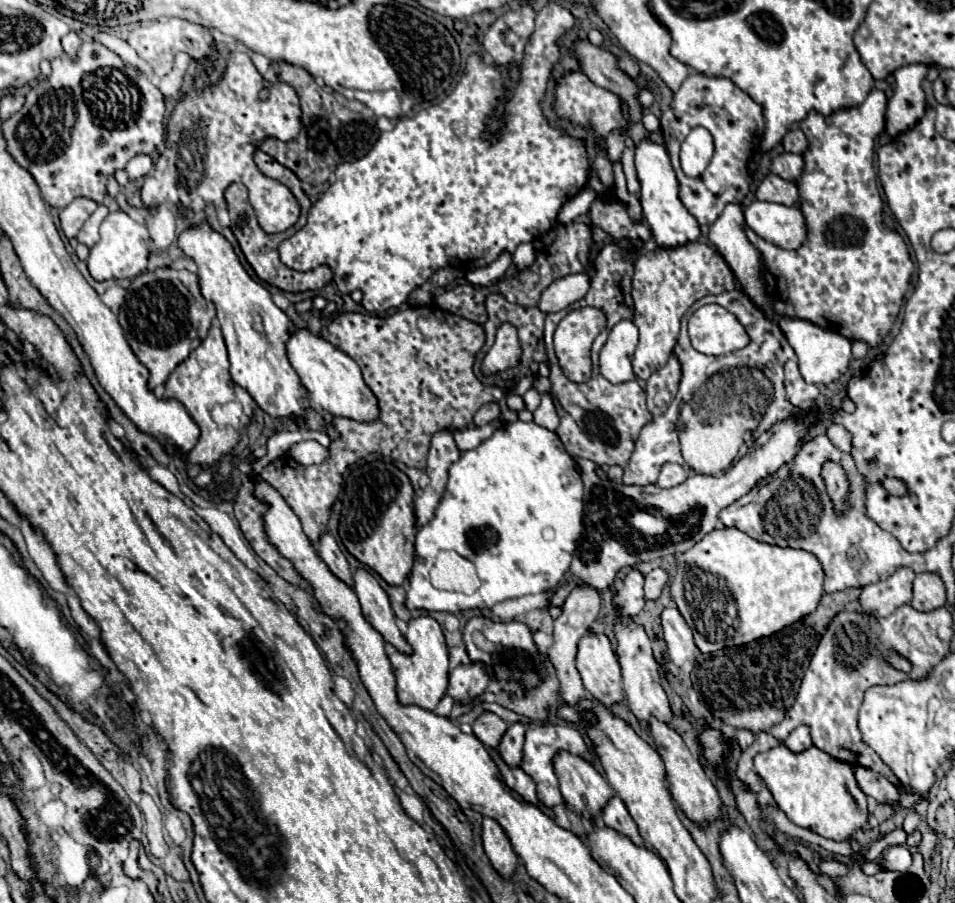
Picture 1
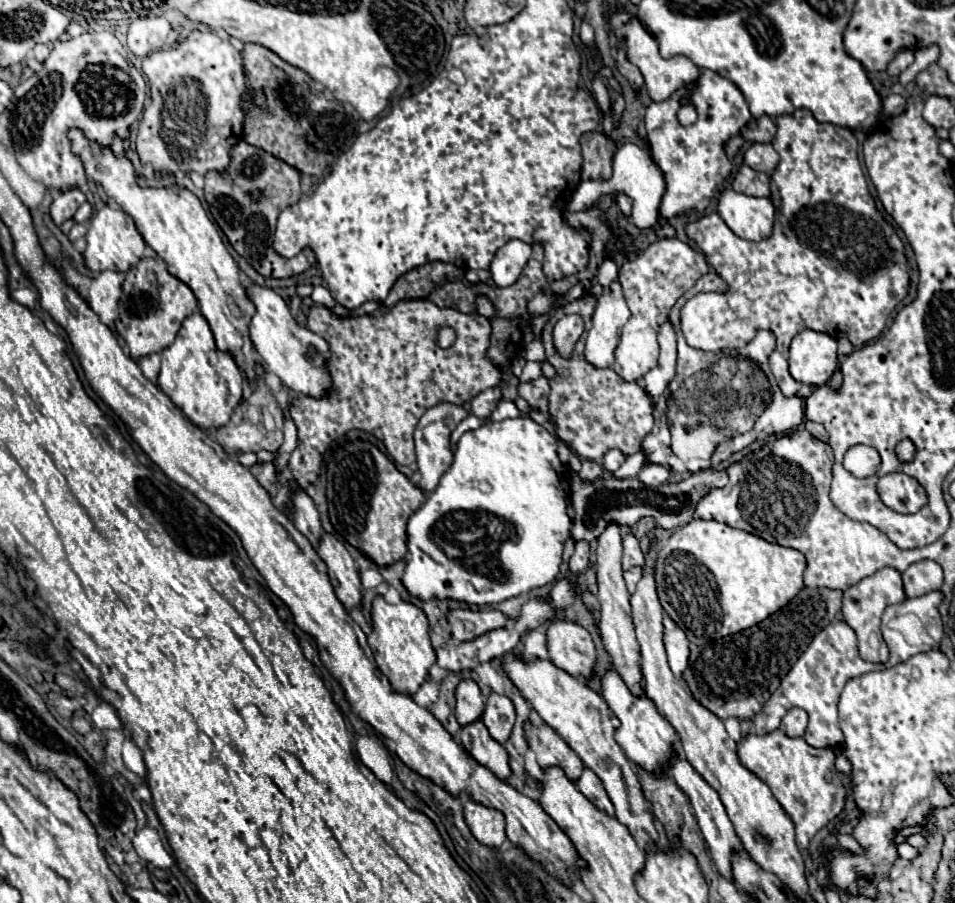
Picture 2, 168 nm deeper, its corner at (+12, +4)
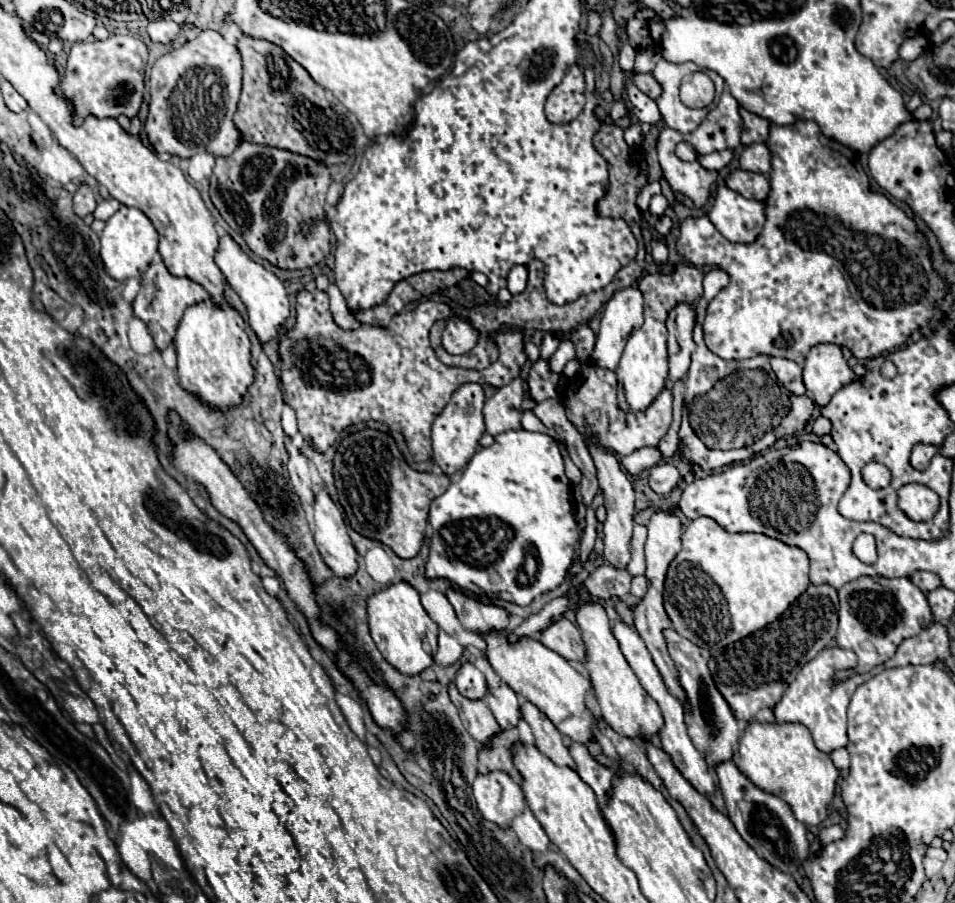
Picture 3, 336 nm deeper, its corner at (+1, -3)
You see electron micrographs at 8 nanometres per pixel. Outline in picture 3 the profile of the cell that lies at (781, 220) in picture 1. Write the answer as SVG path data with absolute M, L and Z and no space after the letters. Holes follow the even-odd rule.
M719 184L709 220L727 240L749 244L755 242L763 230L765 204L759 200L747 200L725 184Z

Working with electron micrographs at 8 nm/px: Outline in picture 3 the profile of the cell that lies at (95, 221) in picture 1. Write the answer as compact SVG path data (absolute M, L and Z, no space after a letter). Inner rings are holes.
M101 200L99 204L97 204L97 210L93 212L93 216L97 218L97 220L107 220L107 218L111 218L117 210L119 210L119 202L117 200Z

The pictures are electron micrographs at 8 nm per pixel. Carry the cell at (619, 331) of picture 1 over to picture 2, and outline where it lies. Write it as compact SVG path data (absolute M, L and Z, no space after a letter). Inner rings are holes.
M614 281L606 287L592 313L592 329L586 337L584 355L594 367L612 367L614 349L620 341L620 331L630 319L630 309L626 305L622 287Z

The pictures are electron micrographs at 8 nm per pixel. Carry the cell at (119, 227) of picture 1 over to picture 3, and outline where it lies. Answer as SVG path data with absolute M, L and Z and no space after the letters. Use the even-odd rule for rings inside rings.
M121 206L107 222L105 222L105 230L101 234L101 260L103 260L103 268L105 272L123 282L127 278L139 278L151 258L157 254L157 232L151 224L151 220L137 208L129 208L129 206Z

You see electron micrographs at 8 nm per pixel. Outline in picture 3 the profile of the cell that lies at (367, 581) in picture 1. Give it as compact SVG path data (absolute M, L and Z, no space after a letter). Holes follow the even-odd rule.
M327 490L315 496L315 544L325 564L339 576L351 578L357 572L357 550L347 534L339 508L329 498Z

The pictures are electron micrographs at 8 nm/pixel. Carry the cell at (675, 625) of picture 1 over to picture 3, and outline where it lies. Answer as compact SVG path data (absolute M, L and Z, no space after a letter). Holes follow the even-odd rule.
M669 628L665 632L667 638L667 646L669 646L669 654L679 670L679 682L687 692L687 698L691 700L695 710L685 708L687 714L687 728L689 728L689 736L695 744L697 750L705 752L705 760L709 764L709 768L713 770L717 762L729 760L733 756L733 744L737 744L740 738L737 736L737 720L731 716L731 710L727 708L727 702L723 700L723 696L719 696L719 690L715 688L709 668L707 668L707 660L709 660L709 652L695 646L693 642L689 642L687 638L679 636L673 628Z

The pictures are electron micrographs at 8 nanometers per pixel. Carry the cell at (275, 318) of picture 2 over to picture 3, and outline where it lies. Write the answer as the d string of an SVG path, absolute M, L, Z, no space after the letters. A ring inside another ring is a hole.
M223 236L219 240L219 252L215 256L215 262L221 268L221 272L225 274L229 286L245 302L247 314L249 314L249 326L255 330L257 338L263 344L269 344L271 340L277 340L279 332L281 332L281 328L283 328L283 324L285 324L285 320L289 318L289 312L291 312L289 296L283 288L283 282L273 272L269 272L261 264L253 262L229 236Z

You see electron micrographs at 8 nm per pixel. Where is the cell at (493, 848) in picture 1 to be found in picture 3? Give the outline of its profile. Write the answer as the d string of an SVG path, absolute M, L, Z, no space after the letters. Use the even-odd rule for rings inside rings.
M503 772L479 774L473 782L473 796L483 818L503 830L525 810L523 790Z

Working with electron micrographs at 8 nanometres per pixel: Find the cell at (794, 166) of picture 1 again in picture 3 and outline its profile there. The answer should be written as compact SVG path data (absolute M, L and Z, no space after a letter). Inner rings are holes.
M751 144L739 156L741 168L749 172L769 174L771 172L771 152L765 144Z

